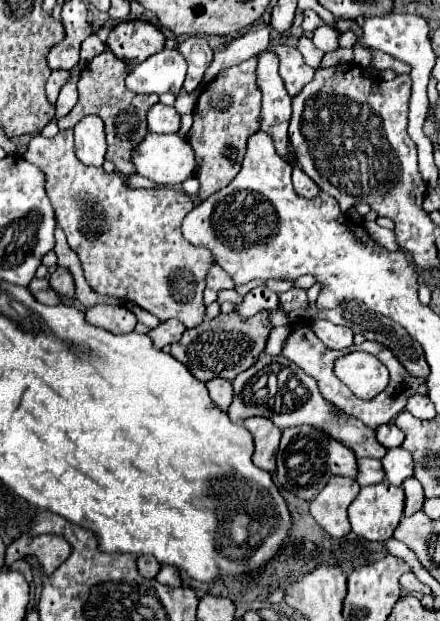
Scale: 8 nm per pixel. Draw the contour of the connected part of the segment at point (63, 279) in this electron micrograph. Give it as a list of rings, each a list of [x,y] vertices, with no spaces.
[[[57,266],[57,270],[51,274],[51,288],[61,296],[61,298],[73,298],[75,296],[75,282],[73,276],[67,268]]]

